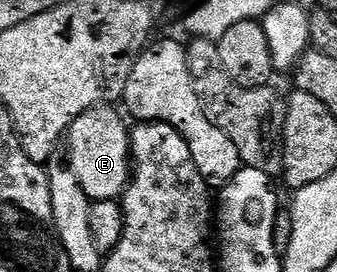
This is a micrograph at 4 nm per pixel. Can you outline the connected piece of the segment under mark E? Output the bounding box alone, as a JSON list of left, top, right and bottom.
[68,105,132,201]

